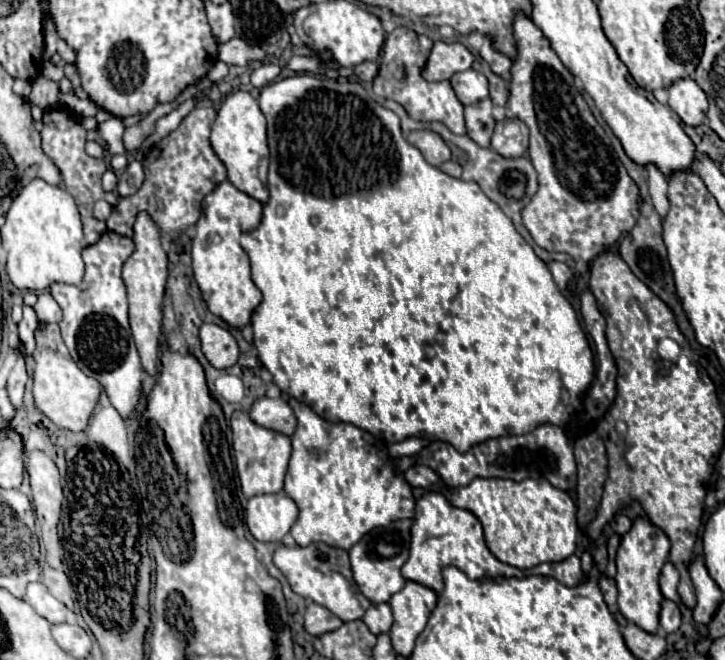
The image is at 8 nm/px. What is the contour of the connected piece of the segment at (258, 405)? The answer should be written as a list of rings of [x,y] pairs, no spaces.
[[[262,397],[262,399],[254,401],[254,405],[250,409],[250,419],[254,423],[258,423],[260,427],[278,431],[288,437],[292,437],[292,433],[296,429],[296,415],[290,409],[290,405],[284,403],[282,399]]]

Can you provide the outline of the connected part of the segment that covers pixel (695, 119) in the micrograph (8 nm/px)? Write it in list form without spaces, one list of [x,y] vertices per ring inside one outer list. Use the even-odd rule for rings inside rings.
[[[682,79],[674,83],[668,91],[670,91],[668,105],[672,107],[672,111],[686,125],[692,125],[692,127],[702,125],[702,121],[706,119],[706,111],[708,111],[708,99],[704,91],[696,85],[696,81]]]

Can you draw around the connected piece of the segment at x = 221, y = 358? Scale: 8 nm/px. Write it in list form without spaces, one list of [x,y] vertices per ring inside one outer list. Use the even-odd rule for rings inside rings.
[[[204,323],[200,327],[198,335],[200,335],[200,343],[202,343],[202,353],[206,355],[206,359],[210,361],[212,367],[228,369],[238,361],[238,355],[240,355],[238,343],[226,329]]]

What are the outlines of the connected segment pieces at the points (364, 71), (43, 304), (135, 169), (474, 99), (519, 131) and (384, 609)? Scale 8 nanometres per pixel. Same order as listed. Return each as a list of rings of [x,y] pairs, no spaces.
[[[366,61],[366,63],[356,65],[356,67],[354,67],[354,73],[356,73],[360,79],[364,79],[364,81],[372,81],[372,79],[378,75],[378,65]]]
[[[42,291],[38,293],[38,301],[34,305],[34,311],[38,315],[38,323],[40,323],[40,329],[46,325],[46,323],[58,323],[62,319],[62,309],[60,305],[54,301],[54,297],[48,293],[48,291]]]
[[[132,161],[126,171],[122,173],[120,181],[118,181],[118,195],[120,197],[128,197],[134,195],[138,191],[138,187],[144,181],[144,171],[142,171],[142,163],[140,161]]]
[[[466,69],[452,75],[450,85],[462,105],[472,105],[488,97],[488,81],[480,71]]]
[[[504,119],[496,123],[492,149],[504,157],[520,157],[528,151],[528,127],[520,119]]]
[[[378,603],[378,605],[370,605],[370,609],[366,611],[364,619],[362,619],[368,629],[374,633],[374,635],[380,635],[380,633],[388,633],[394,619],[392,619],[392,609],[388,603]]]

